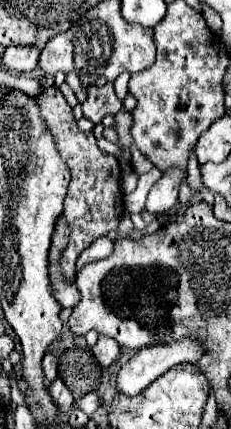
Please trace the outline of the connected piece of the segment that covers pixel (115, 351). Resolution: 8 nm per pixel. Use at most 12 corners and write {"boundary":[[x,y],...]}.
{"boundary":[[101,335],[93,355],[101,367],[119,359],[121,345]]}

